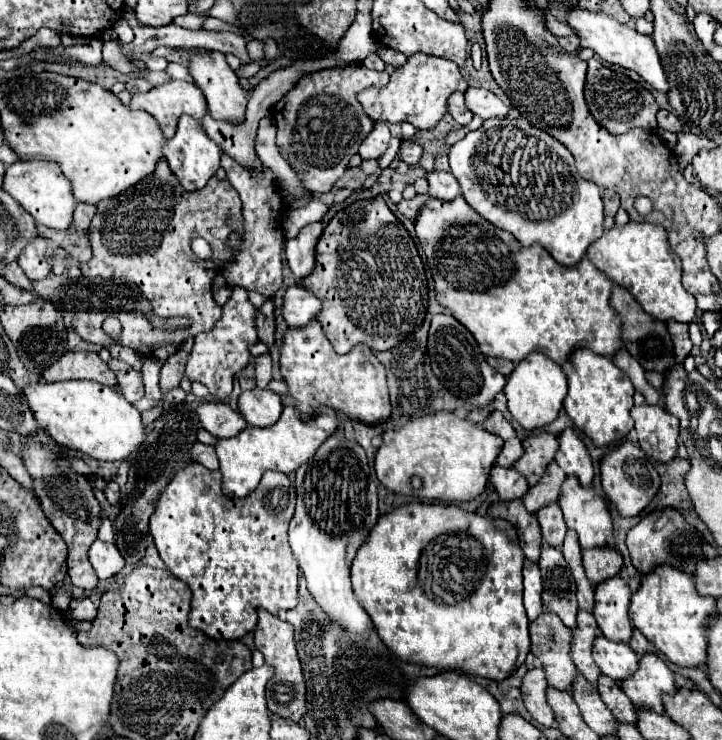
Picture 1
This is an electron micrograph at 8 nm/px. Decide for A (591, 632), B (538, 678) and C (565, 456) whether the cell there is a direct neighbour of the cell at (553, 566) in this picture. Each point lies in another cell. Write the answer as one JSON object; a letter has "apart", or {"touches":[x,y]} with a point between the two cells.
{"A":{"touches":[576,619]},"B":"apart","C":"apart"}

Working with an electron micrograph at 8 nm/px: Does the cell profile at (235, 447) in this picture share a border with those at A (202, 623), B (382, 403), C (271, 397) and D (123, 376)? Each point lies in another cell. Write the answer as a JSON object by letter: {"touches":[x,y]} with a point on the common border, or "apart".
{"A":{"touches":[253,490]},"B":{"touches":[314,413]},"C":{"touches":[270,425]},"D":"apart"}

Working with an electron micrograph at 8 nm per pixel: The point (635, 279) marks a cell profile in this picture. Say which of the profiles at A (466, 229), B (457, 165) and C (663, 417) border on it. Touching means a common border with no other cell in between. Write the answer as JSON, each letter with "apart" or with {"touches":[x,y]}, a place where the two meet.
{"A":{"touches":[598,269]},"B":{"touches":[594,241]},"C":"apart"}

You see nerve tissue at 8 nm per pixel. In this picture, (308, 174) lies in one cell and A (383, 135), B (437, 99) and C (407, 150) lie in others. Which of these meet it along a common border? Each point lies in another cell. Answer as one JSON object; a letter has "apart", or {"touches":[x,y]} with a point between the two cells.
{"A":{"touches":[365,137]},"B":{"touches":[361,104]},"C":"apart"}

